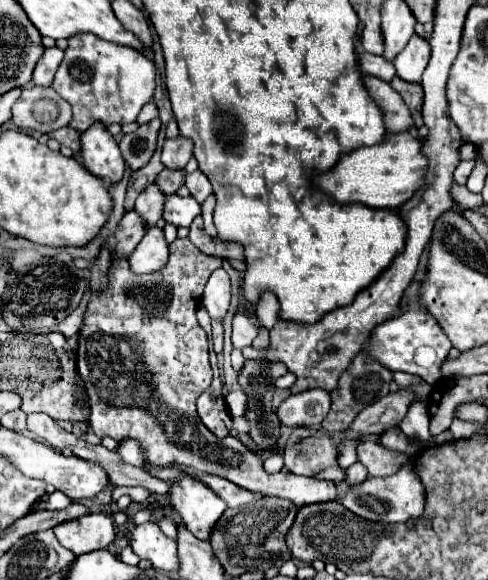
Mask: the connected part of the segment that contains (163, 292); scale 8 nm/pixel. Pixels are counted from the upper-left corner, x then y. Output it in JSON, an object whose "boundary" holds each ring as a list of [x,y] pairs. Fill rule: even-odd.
{"boundary":[[[176,238],[170,244],[168,264],[150,276],[130,274],[126,258],[120,262],[112,262],[108,274],[108,288],[100,296],[90,300],[78,340],[78,372],[86,386],[86,394],[92,408],[90,426],[100,438],[134,438],[142,442],[142,446],[146,448],[148,462],[154,466],[180,464],[186,468],[194,468],[198,472],[226,478],[242,488],[262,492],[266,496],[286,498],[298,508],[316,502],[338,502],[340,494],[334,482],[318,480],[312,476],[298,476],[292,472],[276,472],[272,476],[264,470],[264,462],[258,452],[250,450],[236,436],[214,436],[198,418],[196,398],[210,386],[212,368],[208,362],[206,332],[196,320],[196,308],[210,274],[220,266],[222,258],[202,254],[188,238]],[[146,384],[152,386],[158,400],[144,400]]]}

